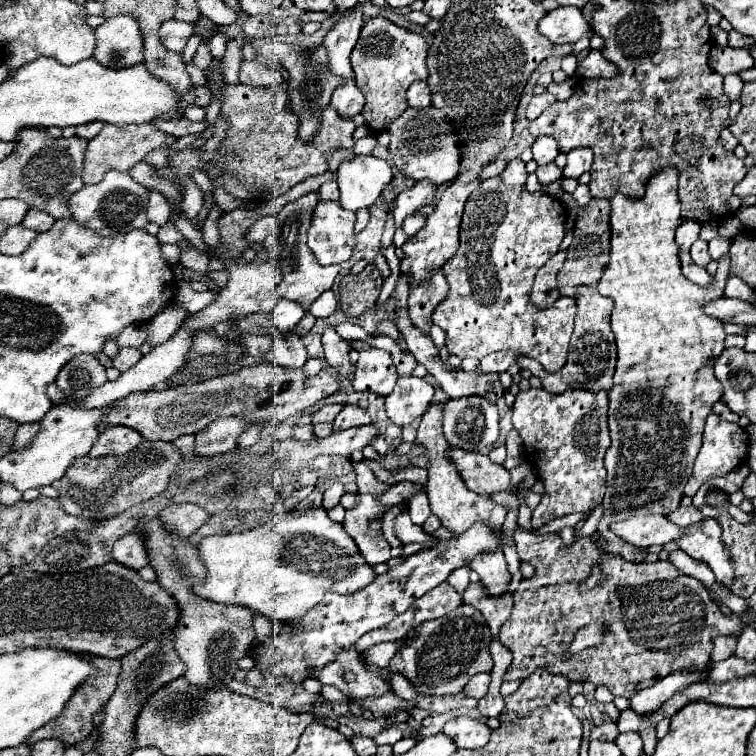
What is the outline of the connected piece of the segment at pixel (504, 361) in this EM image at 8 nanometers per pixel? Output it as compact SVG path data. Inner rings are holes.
M499 351L499 353L491 353L487 357L483 357L479 361L479 367L477 371L481 373L501 373L501 371L507 371L509 365L513 365L517 361L519 353L515 351Z

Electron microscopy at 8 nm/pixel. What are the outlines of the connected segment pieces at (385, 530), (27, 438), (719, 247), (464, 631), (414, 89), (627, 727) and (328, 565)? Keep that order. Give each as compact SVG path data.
M389 507L389 509L385 511L385 515L381 515L381 519L379 519L381 533L383 533L391 548L401 546L401 541L399 541L399 538L395 535L395 531L393 531L393 517L397 515L397 511L399 511L399 509Z
M19 425L17 435L13 437L13 449L23 451L25 447L29 447L33 435L37 435L37 429L41 429L41 427L39 425Z
M719 235L709 241L709 255L713 259L719 259L719 257L723 257L729 251L729 245L731 245L731 241Z
M461 605L441 619L421 623L411 645L401 647L395 653L389 671L407 677L423 695L455 695L463 691L469 677L491 671L493 661L489 655L489 637L491 631L481 611L471 605Z
M425 81L413 83L407 91L407 105L409 107L429 107L431 103L431 91Z
M625 709L621 711L619 719L617 719L617 729L619 731L637 731L639 729L639 721L643 719L645 715L637 715L635 711L631 709Z
M311 507L303 513L295 515L285 513L281 521L277 521L271 529L269 525L261 525L249 531L239 533L219 533L201 539L197 545L199 557L207 569L207 577L193 583L193 593L201 599L213 599L215 603L231 603L251 609L253 613L267 615L273 621L293 621L307 613L313 605L323 599L325 591L335 593L355 593L361 587L367 587L375 573L361 557L355 541L345 533L341 523L335 523L327 517L323 507Z

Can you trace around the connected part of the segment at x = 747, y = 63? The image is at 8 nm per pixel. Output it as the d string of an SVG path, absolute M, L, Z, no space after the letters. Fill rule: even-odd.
M713 45L709 51L709 67L719 75L739 73L743 69L753 67L753 57L747 49L735 49L735 47L721 47Z

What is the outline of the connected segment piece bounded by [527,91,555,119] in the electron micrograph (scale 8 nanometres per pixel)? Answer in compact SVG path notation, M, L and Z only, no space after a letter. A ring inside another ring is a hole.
M543 93L539 97L533 97L531 103L527 105L527 119L537 119L551 103L555 103L555 97L551 93Z

